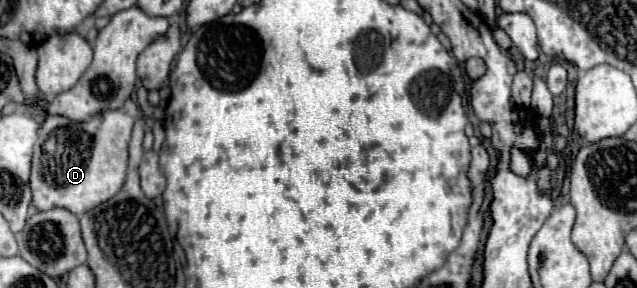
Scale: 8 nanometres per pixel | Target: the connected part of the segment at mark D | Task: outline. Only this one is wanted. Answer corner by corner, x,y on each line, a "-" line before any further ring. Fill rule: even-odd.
127,100
123,108
95,114
87,122
47,116
39,128
39,140
33,152
33,206
37,210
67,208
75,216
83,216
87,210
111,200
125,182
127,146
139,114
139,106
133,100

